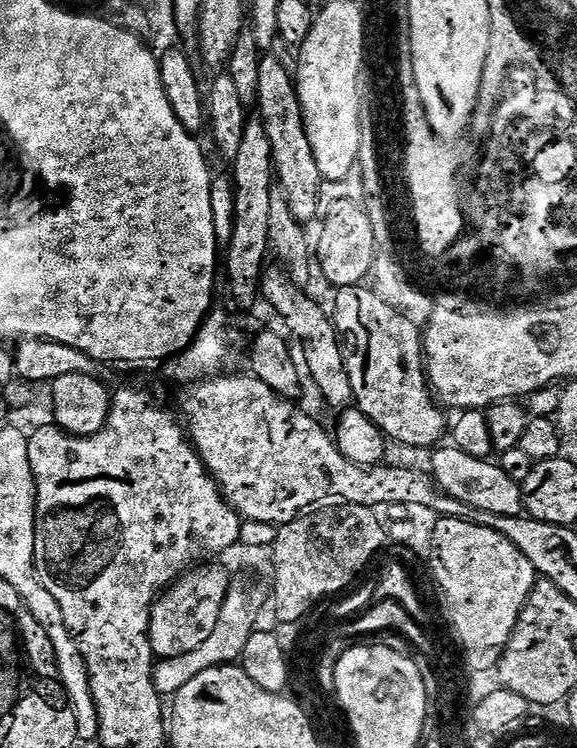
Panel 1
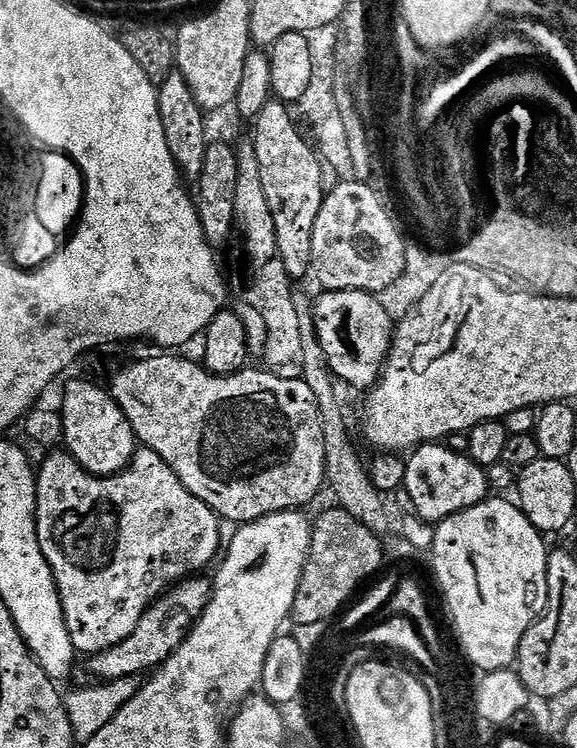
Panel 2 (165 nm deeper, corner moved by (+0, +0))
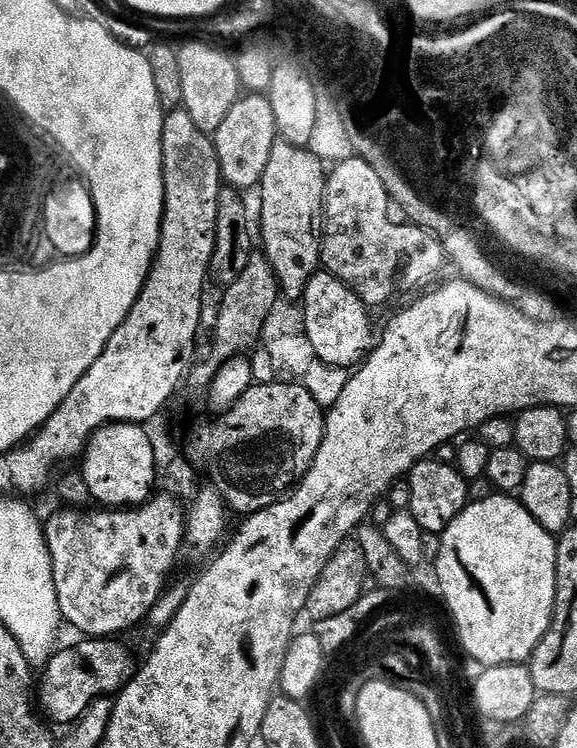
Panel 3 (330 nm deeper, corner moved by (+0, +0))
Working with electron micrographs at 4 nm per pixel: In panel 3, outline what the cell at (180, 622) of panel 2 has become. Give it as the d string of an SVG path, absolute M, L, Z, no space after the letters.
M84 638L81 641L81 644L72 644L61 652L60 649L53 651L52 657L42 668L44 677L40 680L38 708L56 724L68 726L78 721L93 700L119 693L134 675L132 656L126 645L119 644L119 639Z

